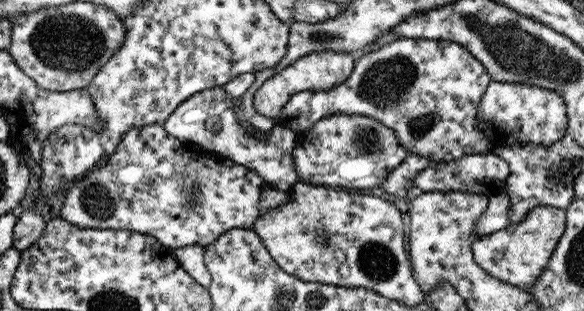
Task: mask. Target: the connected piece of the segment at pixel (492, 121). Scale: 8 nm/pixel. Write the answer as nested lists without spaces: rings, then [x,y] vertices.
[[[491,80],[484,95],[482,95],[480,105],[478,105],[478,131],[485,135],[489,144],[494,148],[524,143],[549,146],[564,137],[567,126],[568,114],[562,96],[554,90],[540,88],[540,86]]]

